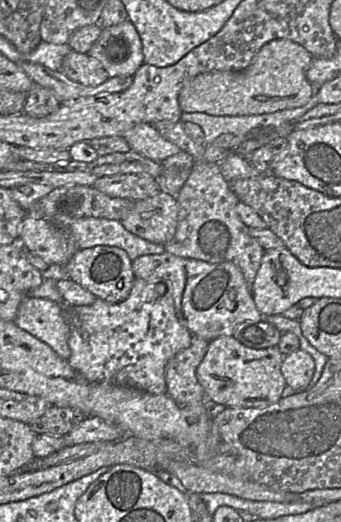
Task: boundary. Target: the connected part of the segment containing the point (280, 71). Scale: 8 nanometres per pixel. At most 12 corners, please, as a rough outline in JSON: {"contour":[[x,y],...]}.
{"contour":[[279,38],[242,71],[179,94],[183,113],[243,116],[305,105],[313,56]]}

